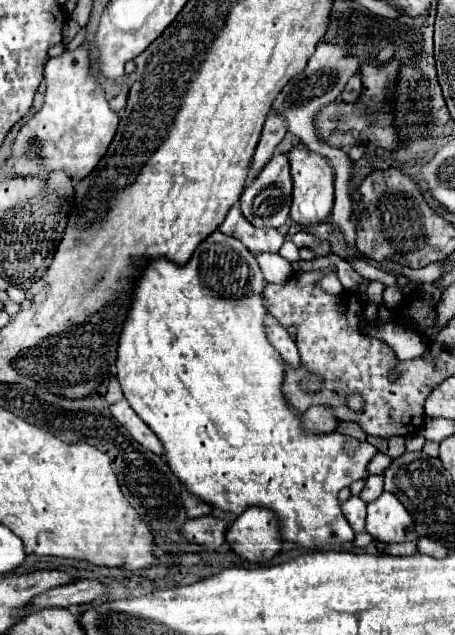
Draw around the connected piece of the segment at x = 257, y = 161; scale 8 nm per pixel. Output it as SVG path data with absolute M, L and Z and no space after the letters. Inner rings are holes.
M268 115L264 129L262 129L262 135L260 135L260 141L258 141L258 147L254 151L252 163L250 163L250 175L246 179L246 187L250 187L254 177L270 161L270 155L274 155L274 149L282 141L284 133L286 133L286 123L282 123L282 119L274 119L274 115Z

